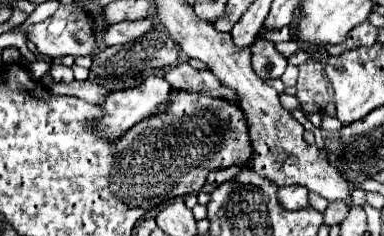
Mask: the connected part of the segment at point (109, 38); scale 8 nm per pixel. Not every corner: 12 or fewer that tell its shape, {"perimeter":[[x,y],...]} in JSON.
{"perimeter":[[149,19],[123,21],[107,27],[107,47],[133,41],[153,25]]}

